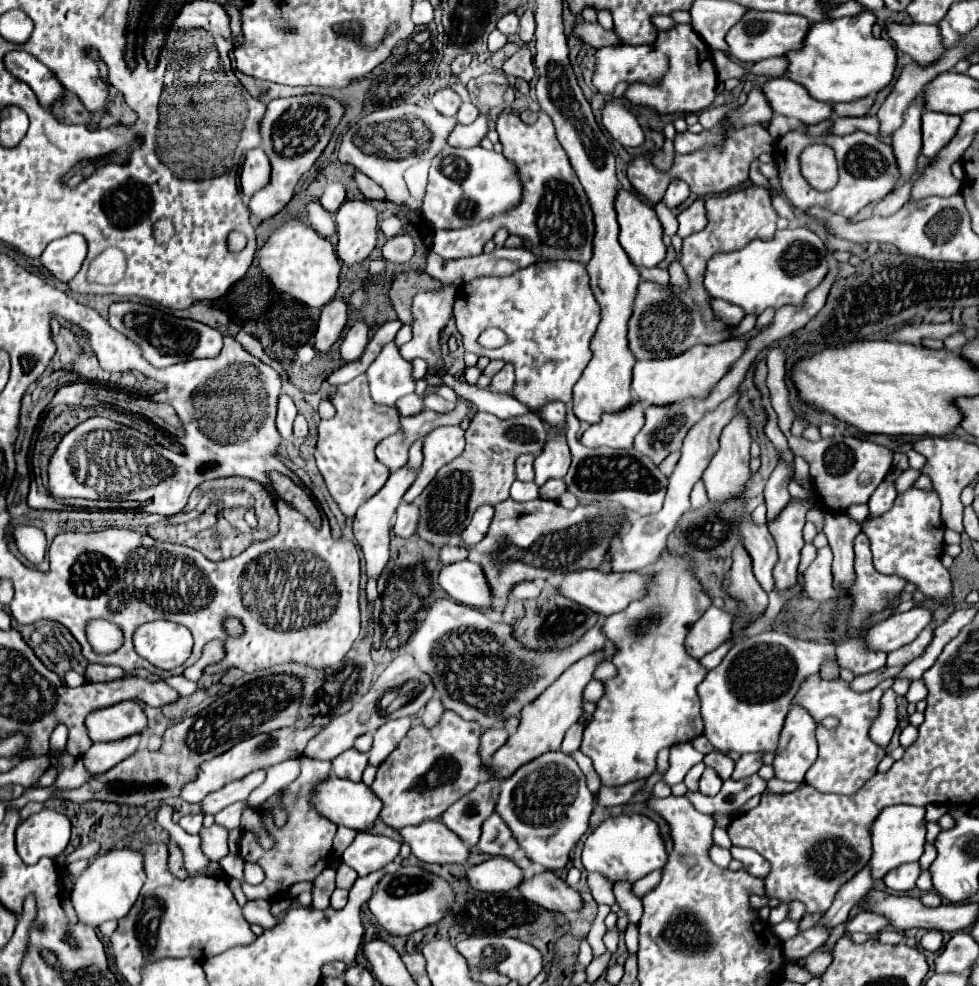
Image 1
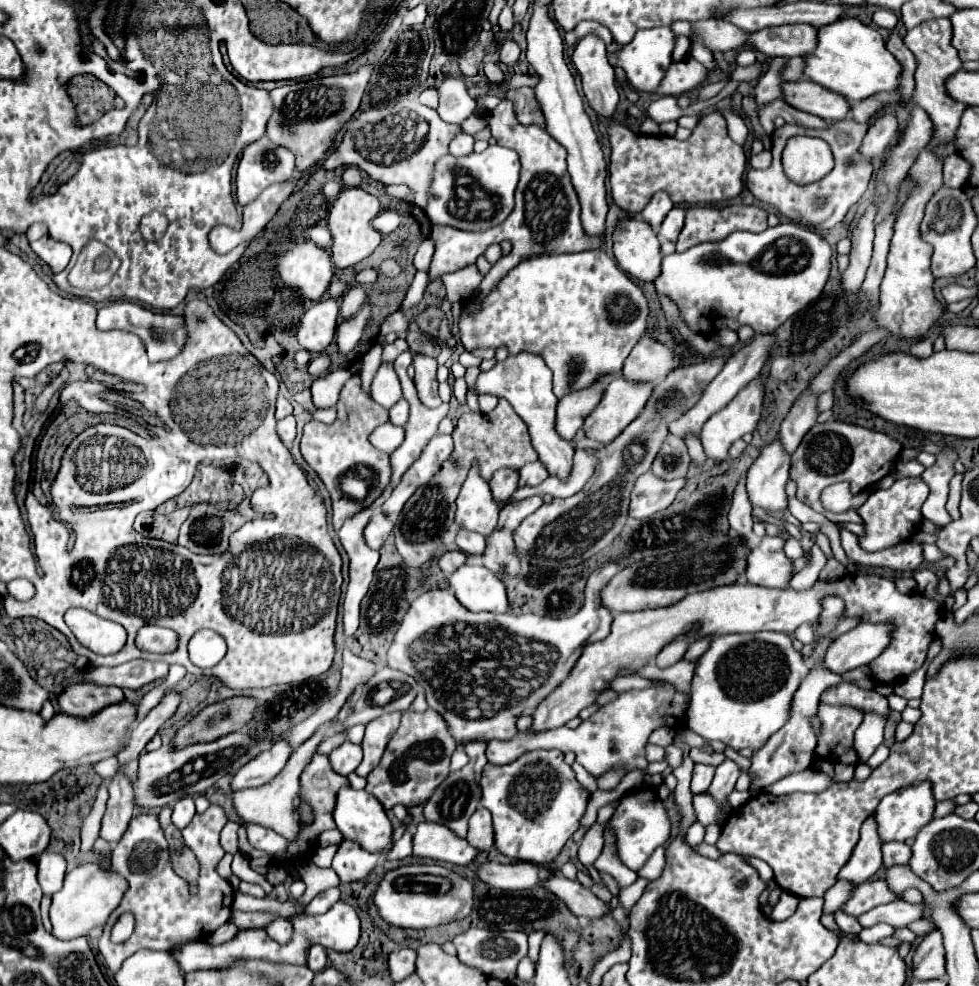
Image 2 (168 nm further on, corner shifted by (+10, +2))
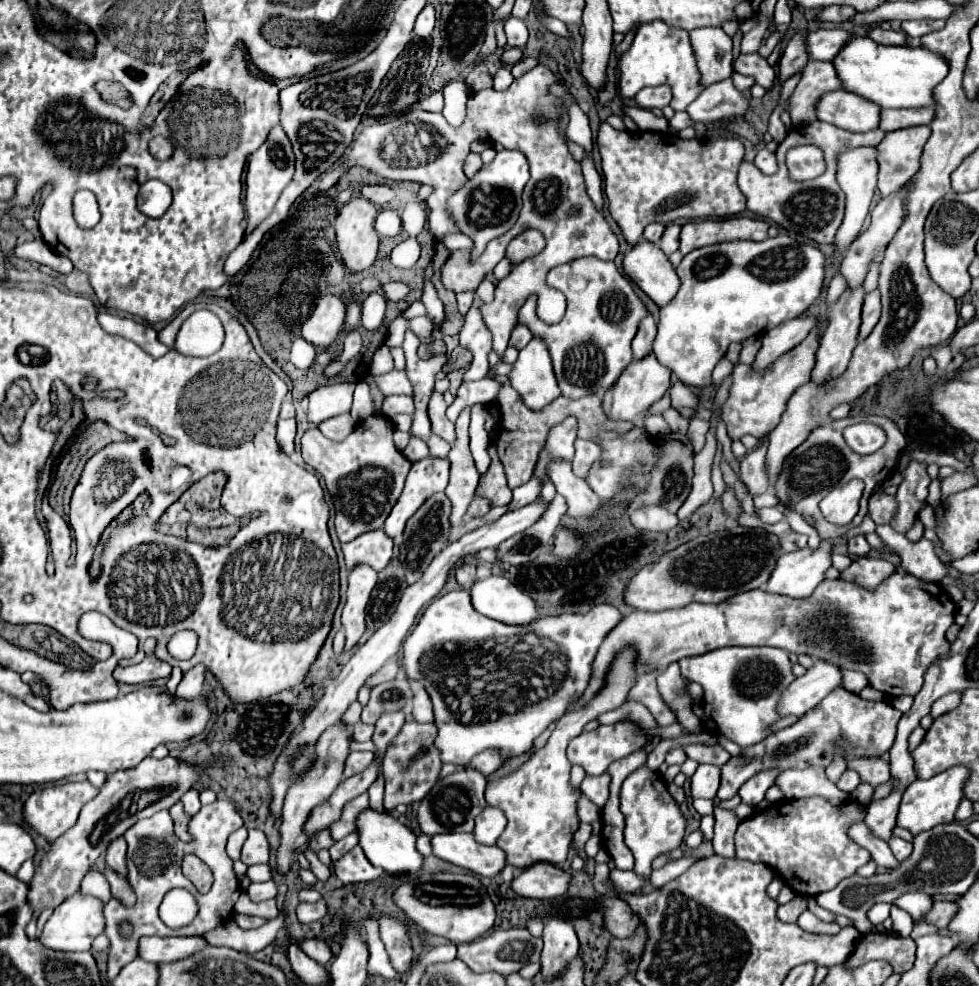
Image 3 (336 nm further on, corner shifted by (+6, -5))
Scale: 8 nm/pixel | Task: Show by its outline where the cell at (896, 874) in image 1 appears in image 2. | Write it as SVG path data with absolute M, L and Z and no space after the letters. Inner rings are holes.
M885 843L883 845L883 867L907 865L911 855L911 847L907 843Z

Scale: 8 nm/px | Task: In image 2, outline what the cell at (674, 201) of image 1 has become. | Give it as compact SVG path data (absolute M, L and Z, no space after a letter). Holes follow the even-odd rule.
M659 191L657 195L653 195L653 199L649 201L649 205L643 209L643 219L657 231L659 225L663 223L663 219L667 217L669 209L673 207L673 201L669 199L669 195L665 195L665 191Z

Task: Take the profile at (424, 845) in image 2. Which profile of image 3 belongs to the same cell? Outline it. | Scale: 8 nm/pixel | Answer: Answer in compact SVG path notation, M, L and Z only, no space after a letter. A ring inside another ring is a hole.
M437 834L431 844L435 856L479 876L493 878L505 868L505 852L499 846L481 846L473 834Z

